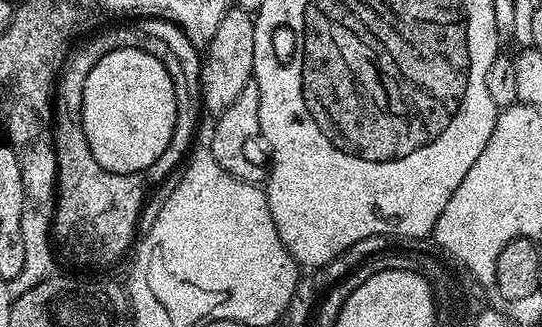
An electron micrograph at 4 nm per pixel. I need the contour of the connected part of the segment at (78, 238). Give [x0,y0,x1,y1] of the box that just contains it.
[51,25,188,270]

